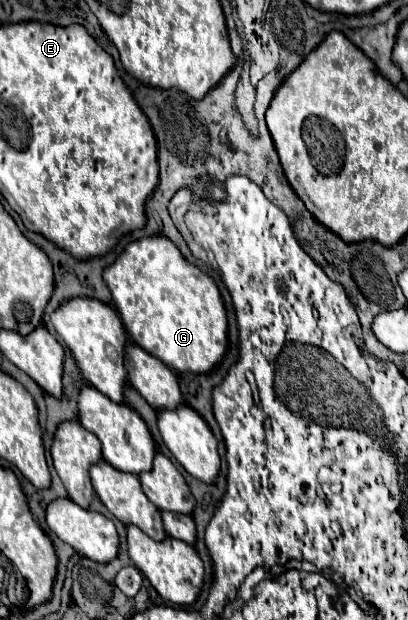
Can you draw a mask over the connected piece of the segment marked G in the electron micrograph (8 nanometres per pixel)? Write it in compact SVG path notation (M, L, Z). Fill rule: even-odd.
M154 235L132 241L124 253L104 269L104 281L112 293L114 307L118 309L130 339L144 351L152 353L156 359L178 373L208 373L222 361L228 345L228 317L222 295L214 279L200 267L186 261L170 239Z

